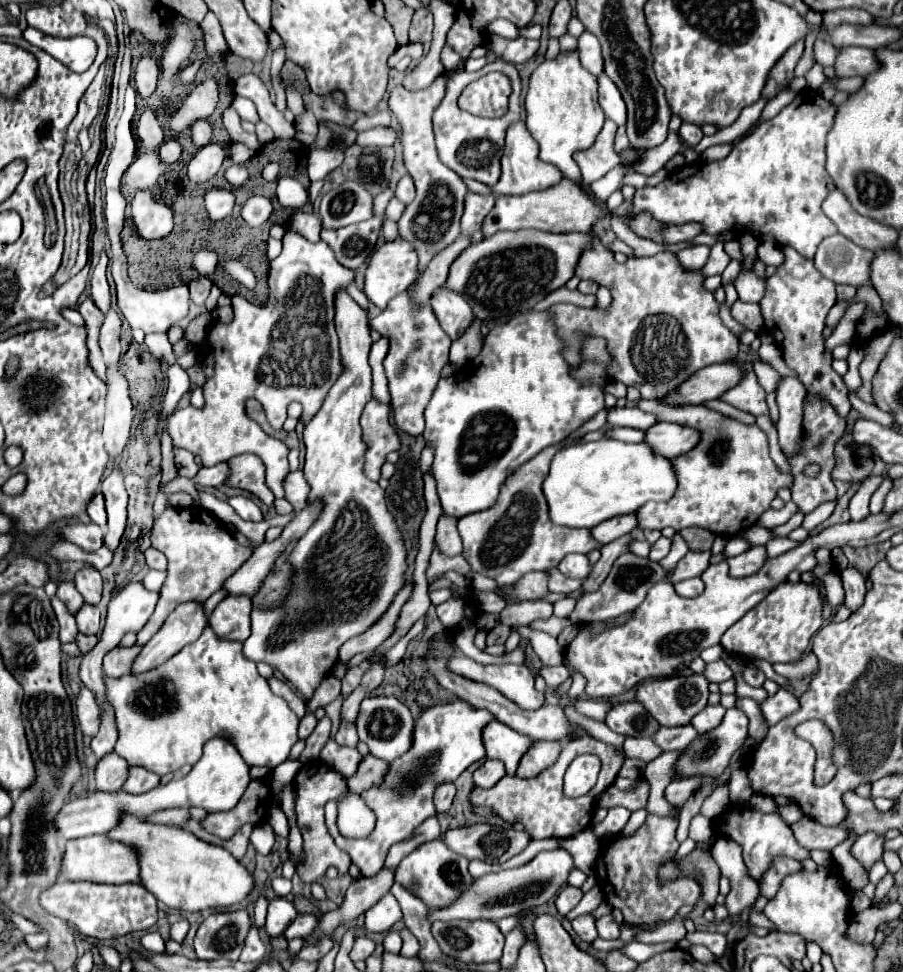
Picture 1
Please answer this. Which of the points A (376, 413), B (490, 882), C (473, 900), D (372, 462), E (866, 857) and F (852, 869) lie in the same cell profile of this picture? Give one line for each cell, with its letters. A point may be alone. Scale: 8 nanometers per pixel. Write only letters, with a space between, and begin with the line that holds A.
A D
B C
E
F

